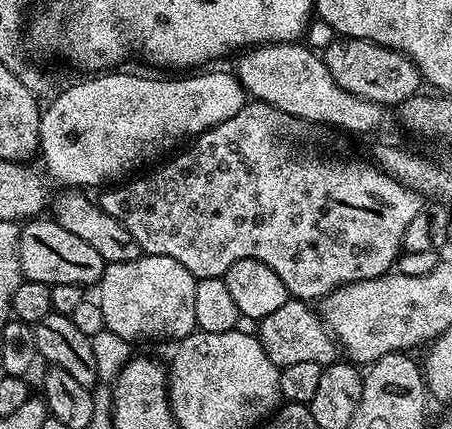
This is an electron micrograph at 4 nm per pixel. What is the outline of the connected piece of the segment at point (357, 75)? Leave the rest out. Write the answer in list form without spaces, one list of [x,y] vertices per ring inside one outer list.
[[[334,38],[333,43],[325,47],[323,60],[327,73],[331,73],[339,89],[347,89],[347,93],[355,93],[355,97],[379,103],[386,109],[396,108],[423,87],[419,69],[402,51],[372,43],[369,39]]]

